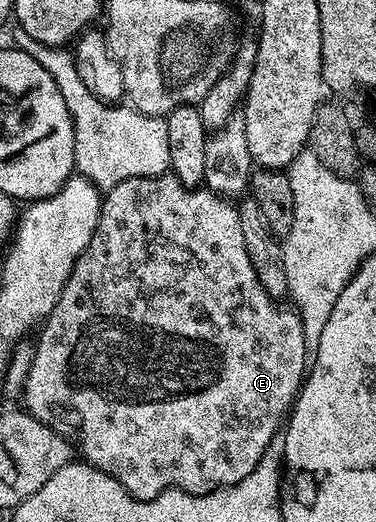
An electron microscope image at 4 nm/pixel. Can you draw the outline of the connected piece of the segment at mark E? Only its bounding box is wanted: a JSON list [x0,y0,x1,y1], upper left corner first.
[22,173,310,501]

